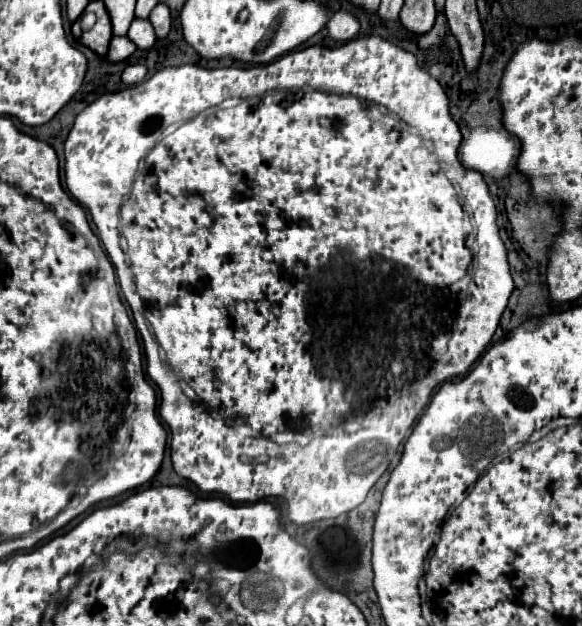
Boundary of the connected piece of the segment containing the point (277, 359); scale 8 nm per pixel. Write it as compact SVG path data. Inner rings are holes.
M359 37L339 47L313 45L249 69L203 69L197 65L167 67L139 85L101 95L77 115L65 141L65 185L69 193L89 209L91 219L99 229L99 237L115 265L123 298L131 305L135 328L143 339L147 375L161 391L159 415L171 431L171 461L177 475L197 485L203 493L221 493L235 503L257 503L279 497L287 503L287 517L295 525L339 517L363 503L369 489L387 471L391 459L424 413L433 389L451 377L465 375L487 347L513 291L507 250L495 223L495 203L489 191L483 189L481 177L459 163L457 149L461 139L459 125L451 119L449 101L439 81L417 65L413 53L403 51L381 37ZM225 102L231 109L208 109ZM230 172L242 175L247 181L235 181ZM445 174L459 185L459 195ZM185 395L194 401L199 395L205 405L193 403ZM295 421L317 426L304 425L296 431L287 429L289 425L295 425ZM277 431L283 431L278 433L285 437L273 439L272 436L274 443L266 445L269 453L261 457L260 442L265 439L260 439L260 435L277 435ZM227 465L233 465L233 469L227 469L227 475L217 475L217 467L221 471L221 467Z

